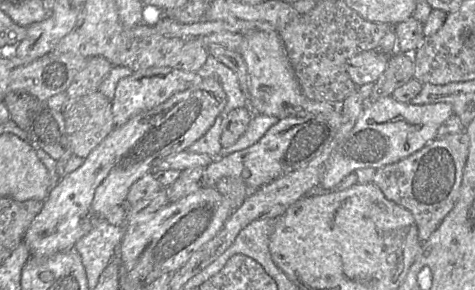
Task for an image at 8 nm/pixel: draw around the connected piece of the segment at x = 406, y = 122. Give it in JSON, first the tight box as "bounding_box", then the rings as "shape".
{"bounding_box":[319,96,454,191],"shape":[[[391,96],[378,99],[366,104],[355,125],[346,138],[332,151],[327,163],[324,175],[319,183],[326,191],[331,191],[347,175],[361,168],[382,168],[385,165],[395,163],[424,147],[427,143],[437,138],[440,125],[454,113],[449,103],[439,102],[433,104],[414,105],[410,102],[402,103]]]}

